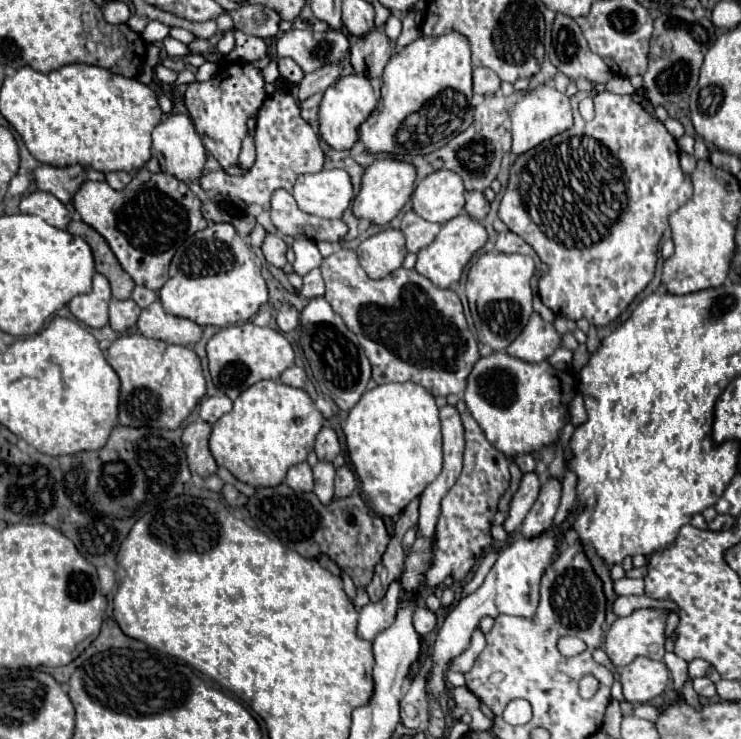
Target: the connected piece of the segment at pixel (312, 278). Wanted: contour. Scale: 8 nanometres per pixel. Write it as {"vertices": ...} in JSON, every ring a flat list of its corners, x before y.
{"vertices":[[319,269,309,271,309,273,303,277,301,295,303,295,305,299,313,299,313,297,321,297,323,293,325,293,325,285,323,285,321,271,319,271]]}

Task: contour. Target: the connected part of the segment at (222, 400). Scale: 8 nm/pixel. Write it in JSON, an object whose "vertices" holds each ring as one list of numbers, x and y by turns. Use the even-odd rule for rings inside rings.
{"vertices":[[215,395,215,397,207,397,201,401,199,405,199,415,203,421,207,423,215,423,221,415,225,415,229,409,233,407,233,401,227,395]]}

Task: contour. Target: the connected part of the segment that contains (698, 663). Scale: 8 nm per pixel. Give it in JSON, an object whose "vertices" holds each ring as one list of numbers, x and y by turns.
{"vertices":[[693,659,689,663,689,679,697,679,697,677,709,677,713,683,717,683,721,677,719,673,703,659]]}

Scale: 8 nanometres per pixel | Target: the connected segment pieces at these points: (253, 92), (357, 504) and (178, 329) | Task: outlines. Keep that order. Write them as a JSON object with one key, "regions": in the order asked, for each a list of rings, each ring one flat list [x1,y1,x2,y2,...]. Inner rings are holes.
{"regions":[[[235,63,233,71,223,69,209,81,195,81,187,85,185,91,185,107,193,119,197,135,201,137,205,149,219,161,225,173,243,175,239,167,239,151,241,141,247,133,245,121,249,115,255,115,267,97,263,91,263,75,251,63]],[[281,483,277,487,259,487,245,507,251,523,269,539,283,543,283,547,297,551,307,559,327,555,353,579,357,587,367,587,371,583,373,569,381,561,391,539,383,519,369,509,367,501,357,491,323,505,313,491,295,491,287,483]],[[159,301,151,303,141,311,137,329,145,337,161,339,165,343,175,343,175,345,195,345,203,333,203,329,197,323,165,313]]]}

